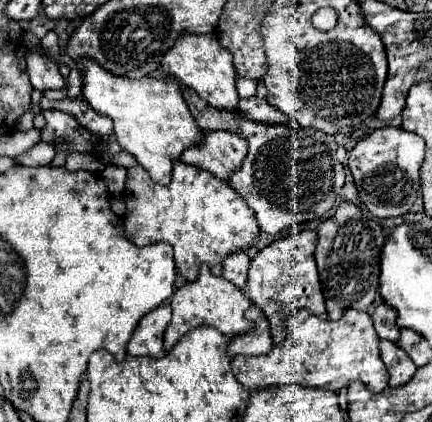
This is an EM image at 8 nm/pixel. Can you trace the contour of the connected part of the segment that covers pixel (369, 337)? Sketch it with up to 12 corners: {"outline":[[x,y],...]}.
{"outline":[[307,310],[265,356],[235,356],[251,392],[353,380],[387,388],[367,312],[333,322]]}

